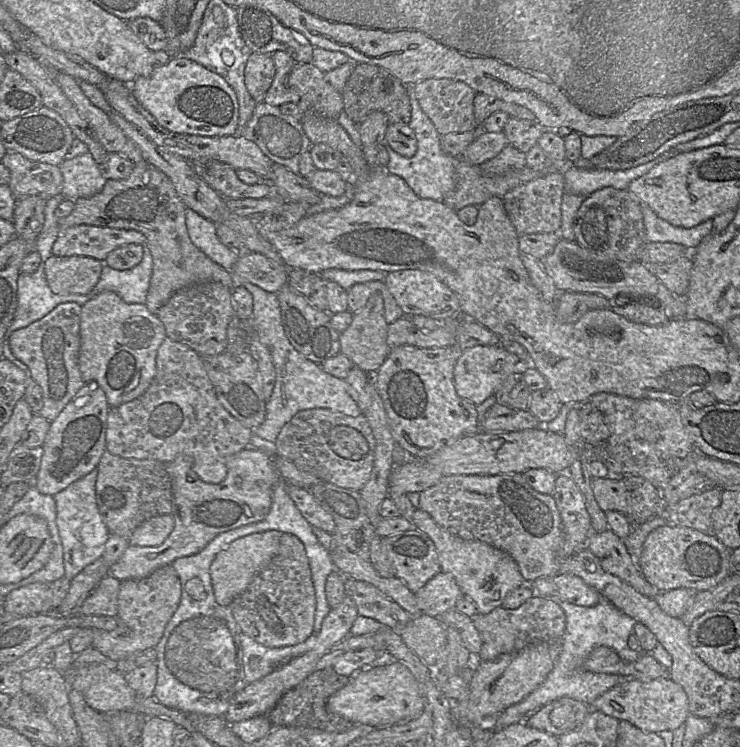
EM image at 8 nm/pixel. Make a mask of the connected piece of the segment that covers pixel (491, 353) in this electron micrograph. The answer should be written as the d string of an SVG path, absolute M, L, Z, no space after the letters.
M501 344L495 346L474 346L458 352L454 367L454 386L457 394L471 403L482 404L494 395L511 374L522 375L532 367L531 356L520 358L507 351Z

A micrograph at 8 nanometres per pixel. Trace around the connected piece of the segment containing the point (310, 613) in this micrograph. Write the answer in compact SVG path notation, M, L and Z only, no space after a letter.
M282 533L279 548L270 563L231 602L229 608L240 631L263 646L270 648L293 646L304 642L311 636L313 634L316 597L303 543L292 534Z

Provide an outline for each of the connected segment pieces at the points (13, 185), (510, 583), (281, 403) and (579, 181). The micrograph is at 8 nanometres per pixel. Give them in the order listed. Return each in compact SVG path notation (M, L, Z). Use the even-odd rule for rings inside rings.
M11 151L5 153L1 162L10 172L8 186L16 201L27 196L47 200L61 194L63 176L58 165L30 160Z
M415 509L412 527L426 534L433 542L441 571L453 576L464 596L471 599L478 614L488 614L500 607L505 596L525 583L515 560L505 551L479 540L465 540L439 526L425 511Z
M251 283L241 284L253 297L252 320L260 341L269 349L276 373L275 386L271 397L266 401L266 416L263 423L254 430L248 447L264 451L273 458L278 456L275 441L283 428L299 411L312 408L327 408L348 416L358 416L361 410L348 393L344 379L334 377L301 353L289 342L285 335L279 300L276 293L267 292Z
M655 159L626 170L589 169L570 166L564 171L565 192L590 196L606 187L626 190L629 184L654 168Z

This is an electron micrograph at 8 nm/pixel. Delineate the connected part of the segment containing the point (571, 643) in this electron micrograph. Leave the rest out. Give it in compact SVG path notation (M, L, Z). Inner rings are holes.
M602 599L592 607L584 607L569 602L558 602L565 613L566 627L560 642L556 646L555 665L547 678L520 702L508 707L489 723L492 731L501 730L511 724L525 721L531 713L547 703L562 698L570 697L587 705L607 690L622 682L623 677L616 674L594 673L582 669L582 664L590 652L598 646L607 646L617 652L619 657L627 662L636 661L644 654L641 650L632 650L628 647L627 640L633 633L636 621L617 609L609 601Z

